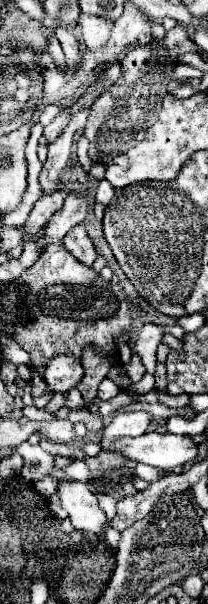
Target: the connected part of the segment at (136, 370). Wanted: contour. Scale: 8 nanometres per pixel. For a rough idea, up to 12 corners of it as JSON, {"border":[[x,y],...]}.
{"border":[[133,350],[131,361],[125,364],[126,374],[133,383],[146,371],[141,358]]}

